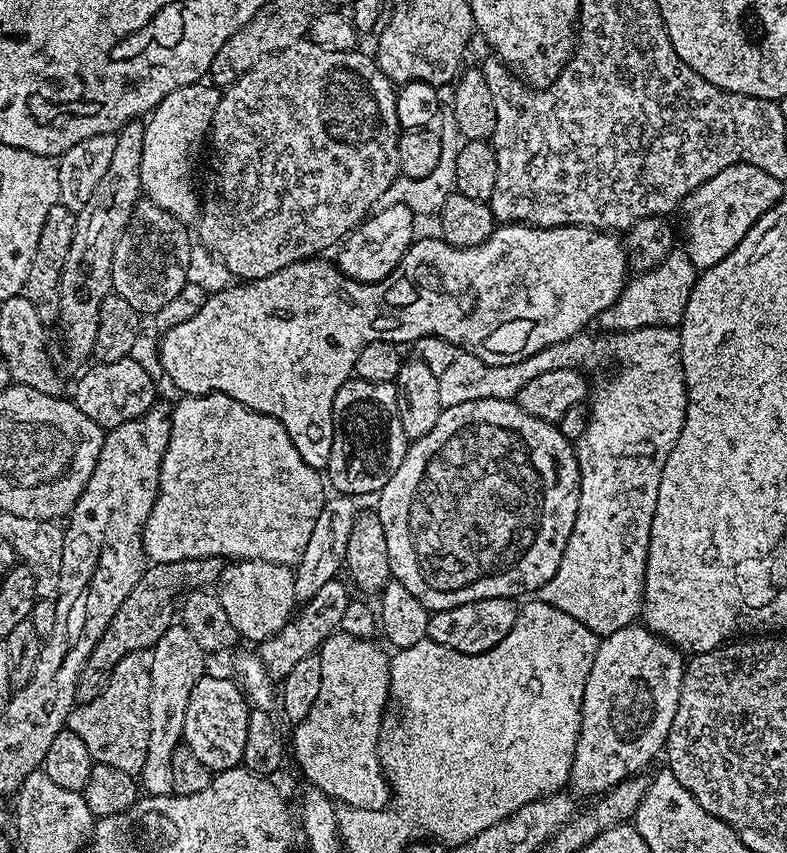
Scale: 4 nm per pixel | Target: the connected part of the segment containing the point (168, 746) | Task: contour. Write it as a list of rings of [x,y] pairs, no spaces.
[[[183,626],[168,628],[150,650],[150,746],[146,746],[146,762],[138,773],[139,783],[149,796],[173,795],[170,758],[174,758],[174,750],[184,738],[190,690],[206,675],[204,660],[206,654]]]

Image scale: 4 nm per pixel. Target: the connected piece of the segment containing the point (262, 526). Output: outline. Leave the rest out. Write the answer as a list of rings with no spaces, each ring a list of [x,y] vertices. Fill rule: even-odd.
[[[211,392],[205,396],[185,395],[171,409],[171,414],[170,442],[160,467],[160,493],[154,502],[148,520],[144,524],[145,557],[152,564],[223,556],[232,562],[238,560],[265,560],[275,564],[295,566],[300,560],[302,550],[306,550],[306,542],[310,542],[310,534],[314,531],[314,522],[318,522],[318,514],[322,510],[326,499],[326,491],[324,492],[326,484],[321,473],[317,469],[311,468],[302,458],[302,454],[298,454],[294,442],[290,442],[290,434],[286,434],[284,427],[273,416],[250,410],[246,406],[242,406],[242,402],[238,402],[221,392]]]

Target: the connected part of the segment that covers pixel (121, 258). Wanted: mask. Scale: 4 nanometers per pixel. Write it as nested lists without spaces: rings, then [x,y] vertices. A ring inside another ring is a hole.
[[[144,198],[136,205],[136,211],[132,213],[130,221],[130,235],[122,238],[114,246],[114,262],[112,263],[112,292],[115,295],[126,298],[130,306],[141,314],[155,314],[166,302],[178,298],[182,286],[188,283],[188,267],[190,266],[190,250],[193,241],[188,241],[190,228],[185,221],[174,218],[166,210],[162,210],[151,200]]]

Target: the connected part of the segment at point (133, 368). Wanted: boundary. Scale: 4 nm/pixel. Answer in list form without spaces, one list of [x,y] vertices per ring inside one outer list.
[[[127,356],[118,362],[93,363],[92,369],[76,384],[74,403],[86,418],[90,418],[99,428],[109,430],[124,422],[135,420],[146,414],[157,403],[156,384],[152,376],[136,361]]]

